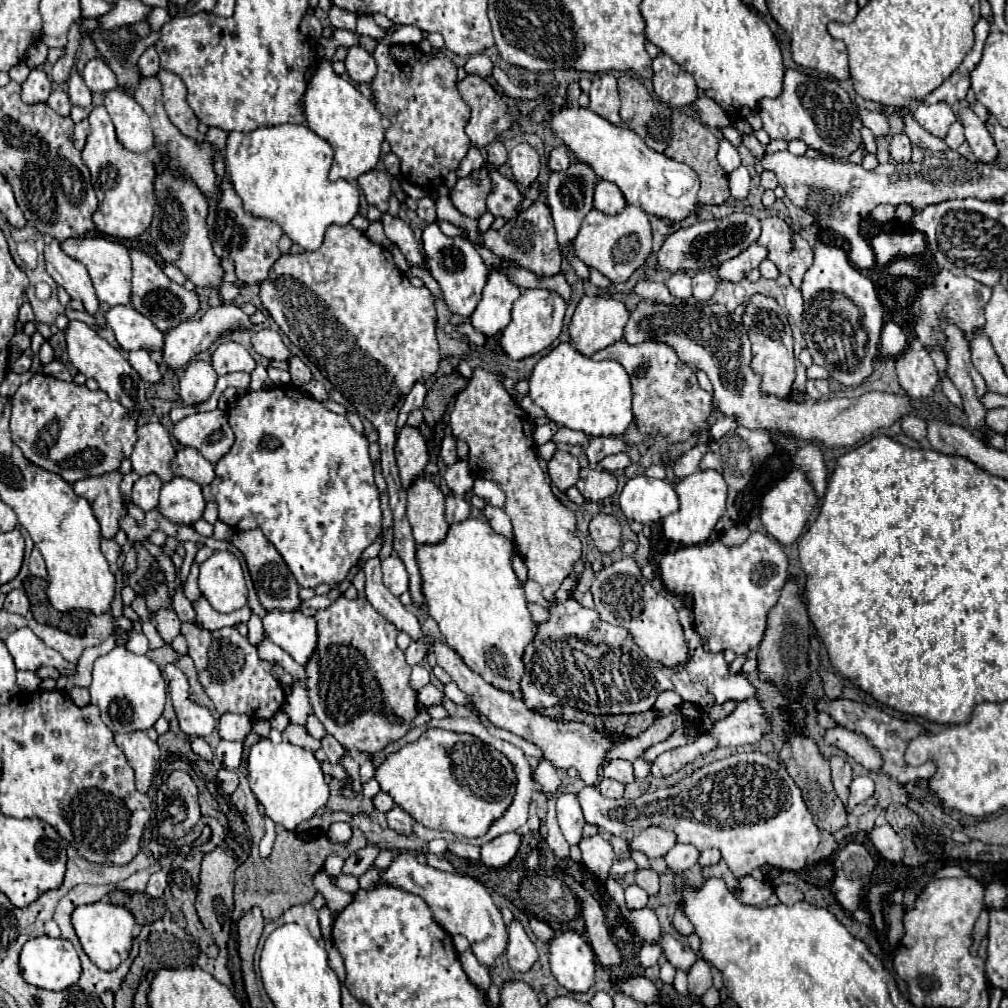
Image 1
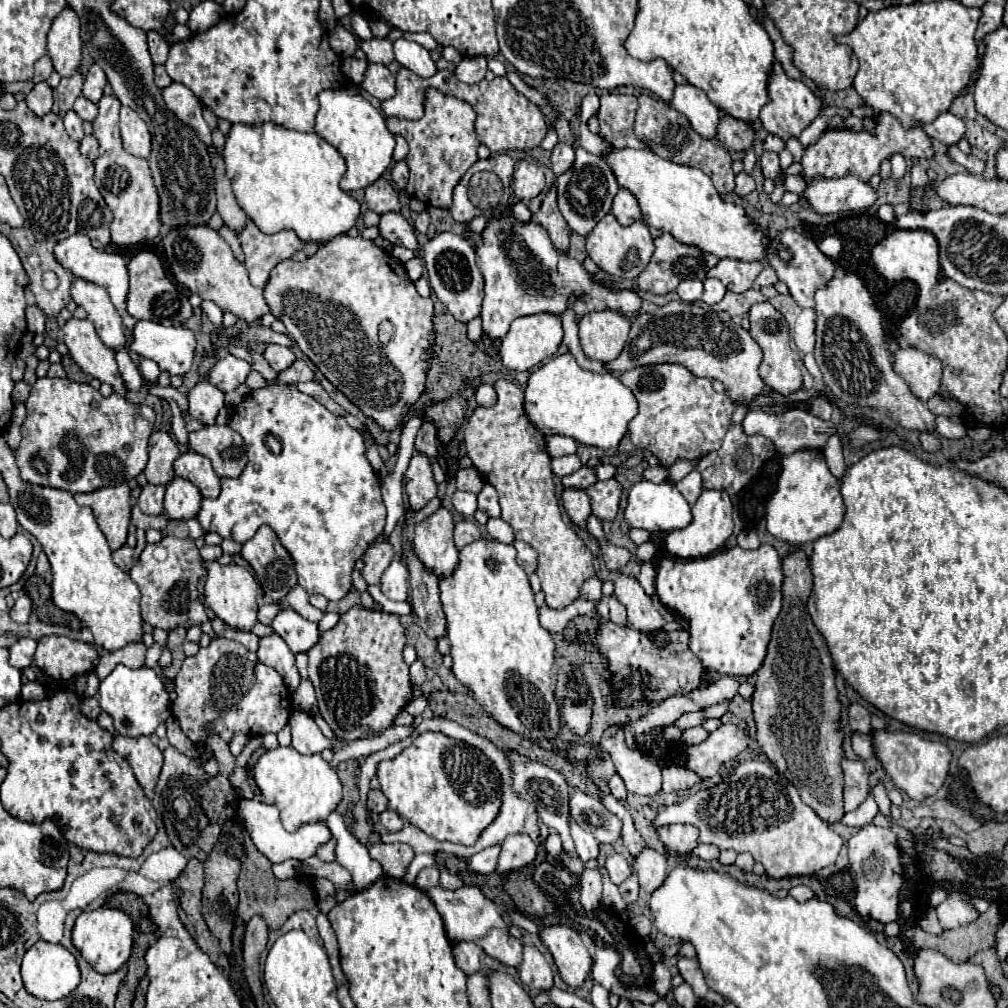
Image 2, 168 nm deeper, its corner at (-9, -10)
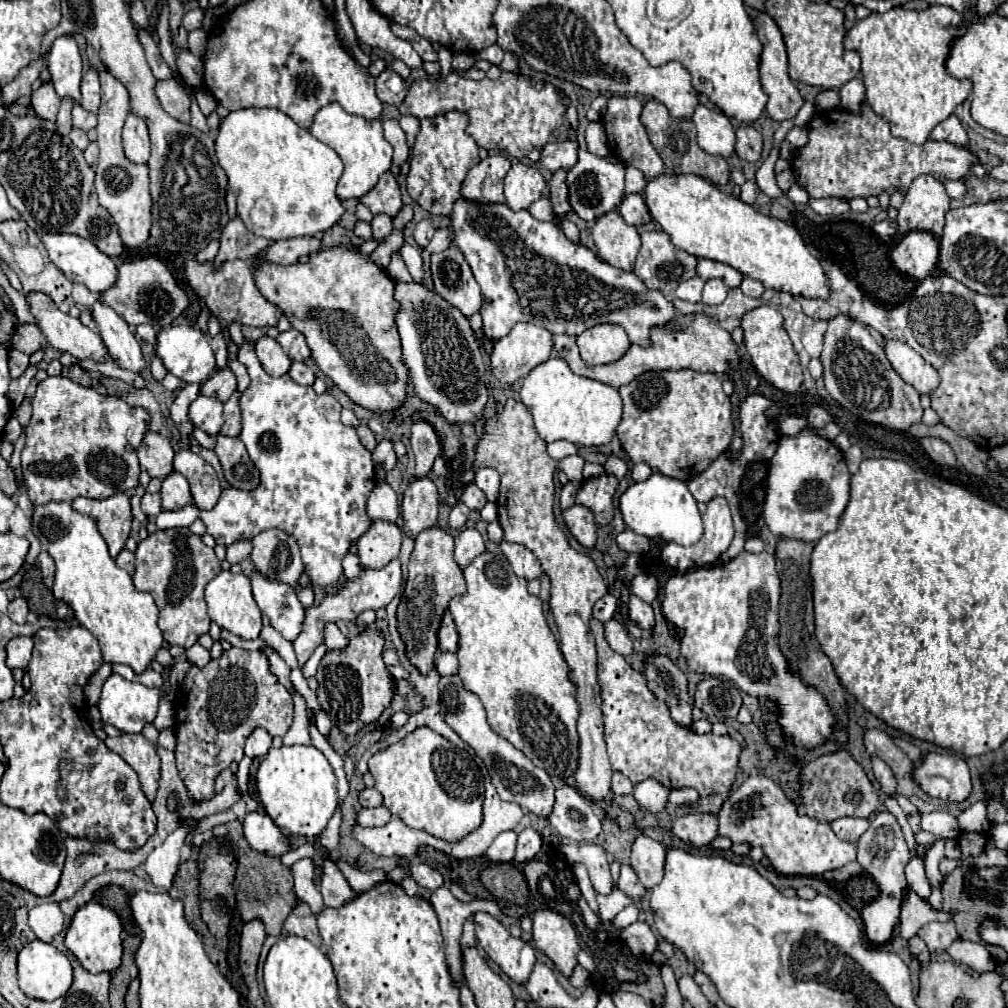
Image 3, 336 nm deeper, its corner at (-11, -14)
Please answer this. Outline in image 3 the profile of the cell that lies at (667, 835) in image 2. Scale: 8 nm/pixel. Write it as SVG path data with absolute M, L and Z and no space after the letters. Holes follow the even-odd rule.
M715 813L683 815L673 823L673 833L695 847L709 845L717 837L717 817Z

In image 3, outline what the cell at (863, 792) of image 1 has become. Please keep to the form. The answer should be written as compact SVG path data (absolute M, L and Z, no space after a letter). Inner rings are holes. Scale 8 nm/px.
M843 817L843 819L835 819L831 823L831 829L835 831L835 835L841 839L841 841L847 841L847 843L857 843L857 839L869 829L869 823L871 823L871 817L869 819L857 819L857 817Z

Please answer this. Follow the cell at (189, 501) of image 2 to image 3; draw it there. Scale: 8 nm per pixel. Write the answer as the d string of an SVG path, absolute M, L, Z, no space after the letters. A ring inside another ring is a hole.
M177 471L169 473L165 479L163 479L163 485L161 485L161 505L163 509L181 509L185 505L191 503L191 493L189 493L189 483L183 475L179 475Z

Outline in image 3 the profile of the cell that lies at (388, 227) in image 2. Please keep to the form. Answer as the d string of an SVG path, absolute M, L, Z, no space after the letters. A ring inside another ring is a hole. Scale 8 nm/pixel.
M375 215L371 221L371 229L373 229L373 239L383 241L393 231L393 221L389 215Z

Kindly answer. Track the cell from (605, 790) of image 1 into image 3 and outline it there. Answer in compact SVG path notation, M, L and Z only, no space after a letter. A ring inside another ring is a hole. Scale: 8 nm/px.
M613 773L613 781L611 781L611 791L615 795L627 795L627 793L633 793L633 783L621 775L621 773Z

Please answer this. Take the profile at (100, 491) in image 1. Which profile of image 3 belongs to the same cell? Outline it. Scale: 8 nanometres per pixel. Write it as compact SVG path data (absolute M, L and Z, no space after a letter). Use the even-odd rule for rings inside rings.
M115 493L103 501L77 497L71 507L81 515L89 515L97 523L99 533L109 545L111 557L115 557L125 547L131 531L131 507L125 493Z

